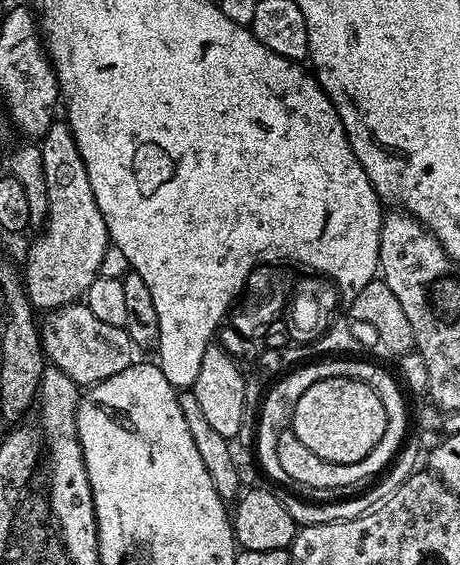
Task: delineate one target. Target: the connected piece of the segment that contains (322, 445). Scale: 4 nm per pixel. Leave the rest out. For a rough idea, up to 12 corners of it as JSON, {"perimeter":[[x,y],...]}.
{"perimeter":[[356,378],[312,383],[292,432],[337,465],[380,443],[386,412]]}

